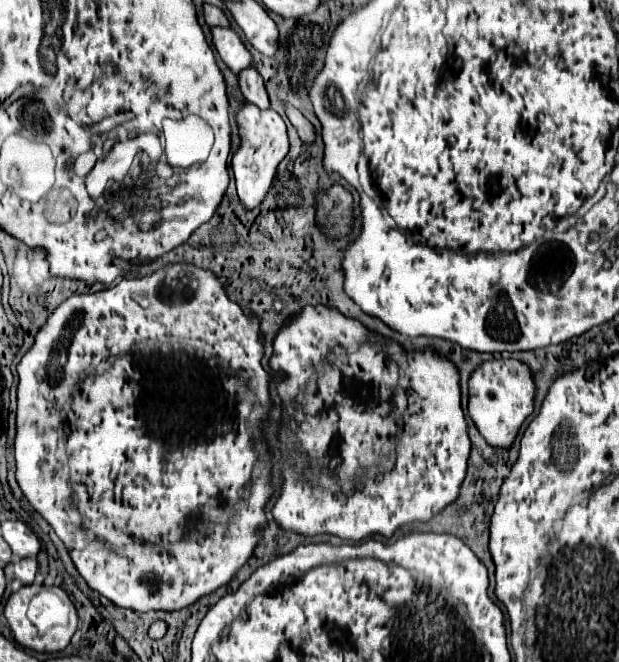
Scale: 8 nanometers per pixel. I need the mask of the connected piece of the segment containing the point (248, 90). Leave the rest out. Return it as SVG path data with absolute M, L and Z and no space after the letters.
M244 68L238 72L238 84L244 94L244 98L260 108L268 108L268 96L264 90L262 76L256 72L256 68Z

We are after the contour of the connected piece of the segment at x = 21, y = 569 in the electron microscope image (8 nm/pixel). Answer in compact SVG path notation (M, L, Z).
M22 558L22 560L14 560L14 576L22 580L22 584L32 584L36 570L38 570L38 562L36 558Z

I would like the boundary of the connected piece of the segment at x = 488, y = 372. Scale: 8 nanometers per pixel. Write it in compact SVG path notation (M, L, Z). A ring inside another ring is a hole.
M514 358L488 360L468 380L468 414L488 446L510 450L522 422L534 412L534 396L536 380L528 364Z

